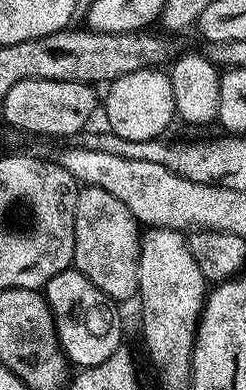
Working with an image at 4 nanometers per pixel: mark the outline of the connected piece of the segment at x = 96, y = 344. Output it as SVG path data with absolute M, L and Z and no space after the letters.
M75 267L53 274L45 285L45 295L57 347L67 357L68 365L79 370L98 366L124 343L123 332L119 329L119 312L115 309L118 307Z

